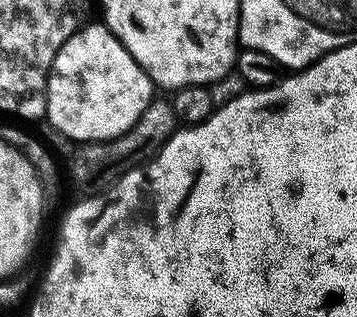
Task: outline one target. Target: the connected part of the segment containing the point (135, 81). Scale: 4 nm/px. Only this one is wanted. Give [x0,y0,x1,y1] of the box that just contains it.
[45,23,155,142]

